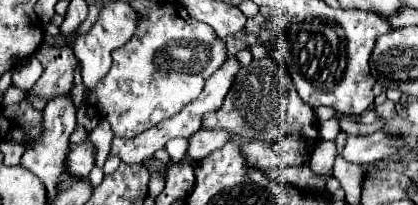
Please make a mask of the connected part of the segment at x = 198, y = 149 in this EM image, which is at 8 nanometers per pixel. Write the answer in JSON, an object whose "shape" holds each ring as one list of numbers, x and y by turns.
{"shape":[[215,128,215,130,199,130,189,138,189,148,187,148,187,156,193,162,199,162,199,158,205,158,207,154,223,148,227,142,231,140,231,132,223,130,223,128]]}

